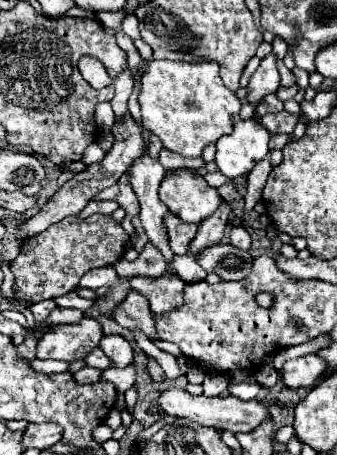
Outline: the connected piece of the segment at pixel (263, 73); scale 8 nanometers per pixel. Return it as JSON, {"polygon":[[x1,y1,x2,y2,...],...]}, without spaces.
{"polygon":[[268,55,260,61,258,71,252,75,250,83,248,83,248,103,252,103,254,107,258,107,258,103,270,95,276,93,276,89,280,87,280,73,276,67,276,59,274,55]]}

